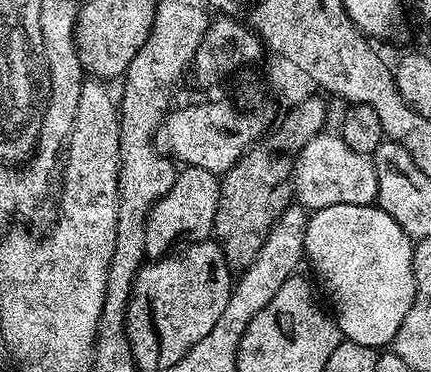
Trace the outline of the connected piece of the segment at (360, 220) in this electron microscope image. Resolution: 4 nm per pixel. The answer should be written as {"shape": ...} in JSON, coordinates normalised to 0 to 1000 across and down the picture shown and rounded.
{"shape":[[[868,548],[763,551],[719,575],[703,653],[710,699],[722,702],[729,728],[749,755],[773,820],[773,855],[798,909],[872,938],[910,925],[963,796],[963,737],[956,728],[961,651],[921,594]]]}

